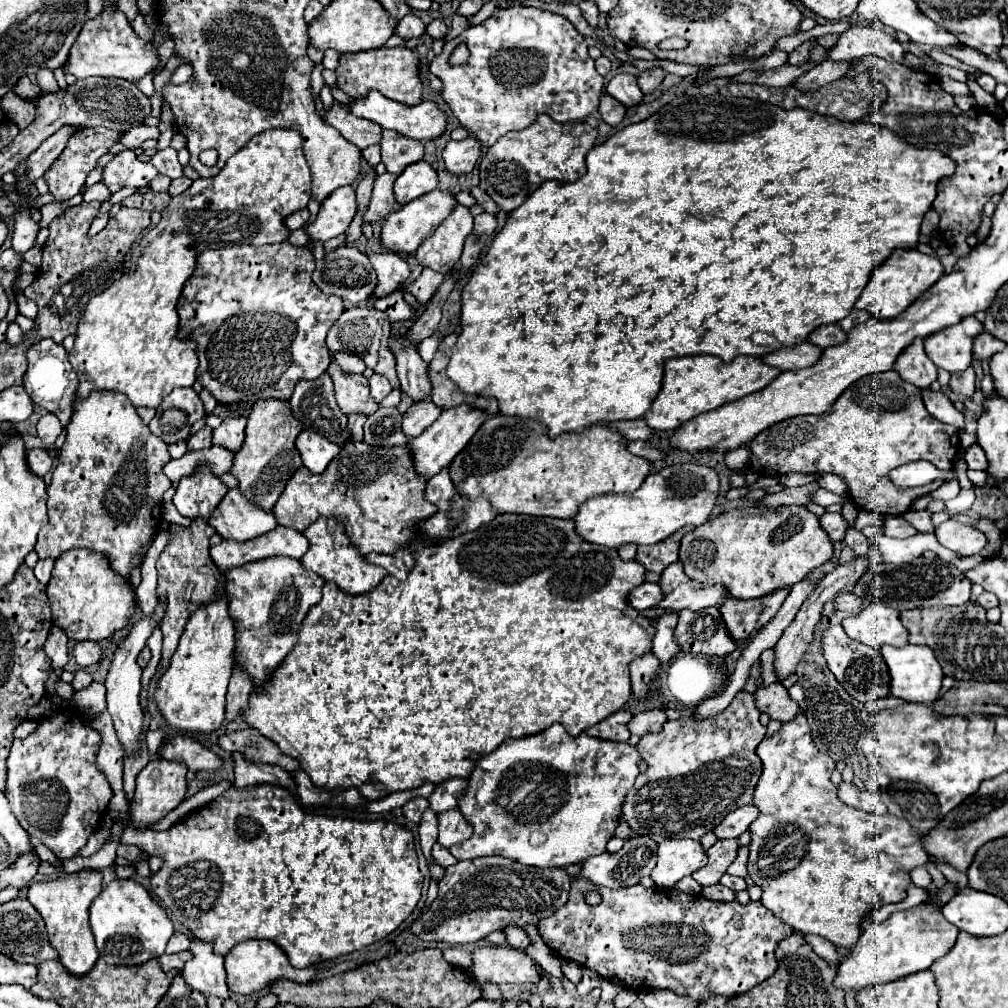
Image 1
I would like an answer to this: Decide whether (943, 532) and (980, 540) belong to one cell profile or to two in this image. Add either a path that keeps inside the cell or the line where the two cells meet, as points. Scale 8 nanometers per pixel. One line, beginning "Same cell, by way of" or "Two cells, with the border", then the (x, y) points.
Same cell, by way of (962, 543)

